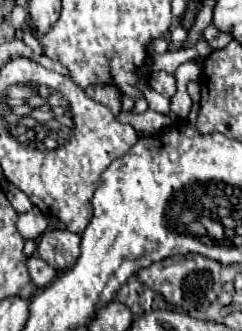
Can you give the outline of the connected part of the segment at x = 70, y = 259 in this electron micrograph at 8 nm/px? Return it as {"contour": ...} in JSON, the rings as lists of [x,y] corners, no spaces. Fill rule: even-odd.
{"contour":[[[68,230],[44,232],[36,244],[38,256],[48,262],[54,270],[62,272],[76,264],[80,256],[80,236]]]}

